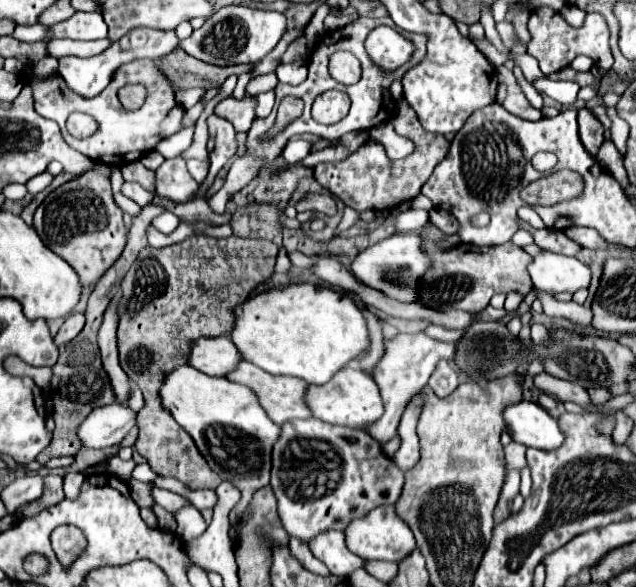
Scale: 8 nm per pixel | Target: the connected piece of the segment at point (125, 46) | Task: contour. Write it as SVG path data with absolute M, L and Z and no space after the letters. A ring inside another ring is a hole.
M138 27L138 29L132 29L130 33L126 33L122 39L114 41L104 53L100 55L94 55L94 57L88 57L88 59L82 59L82 57L74 57L74 55L68 55L68 57L62 57L58 59L60 61L60 67L58 67L58 73L66 79L68 87L84 97L96 97L112 79L112 73L124 65L124 63L130 63L134 59L160 59L164 55L168 55L172 49L178 47L178 37L176 37L176 31L170 29L170 31L160 31L160 29L150 29L150 27Z

